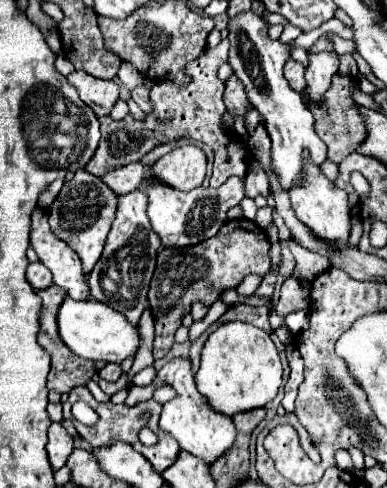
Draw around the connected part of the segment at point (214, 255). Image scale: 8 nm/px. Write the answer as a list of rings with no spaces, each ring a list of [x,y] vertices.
[[[230,220],[230,222],[232,226],[224,224],[216,236],[204,240],[202,244],[180,248],[180,250],[162,248],[158,252],[158,264],[148,290],[148,302],[156,322],[156,338],[154,338],[156,360],[164,358],[172,348],[174,334],[182,326],[182,318],[190,314],[190,306],[194,304],[194,300],[200,300],[204,306],[212,306],[216,300],[220,300],[220,294],[224,290],[236,288],[246,274],[250,272],[256,272],[260,276],[268,274],[270,242],[264,230],[252,220],[244,220],[244,222]]]

